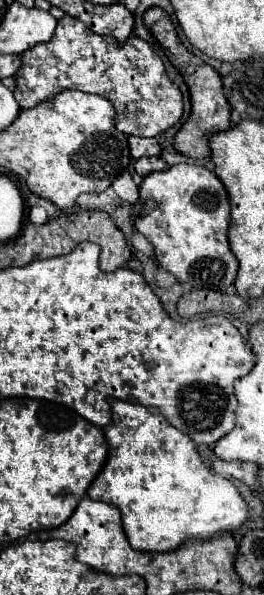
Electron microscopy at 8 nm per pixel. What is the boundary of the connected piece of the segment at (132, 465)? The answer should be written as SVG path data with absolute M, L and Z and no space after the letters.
M109 400L109 404L113 410L113 422L103 428L107 440L107 460L87 490L87 496L91 500L115 504L121 510L125 534L135 550L169 552L189 538L211 538L217 532L235 532L247 520L247 504L235 484L209 472L187 434L171 426L161 414L147 412L141 404L125 400Z

